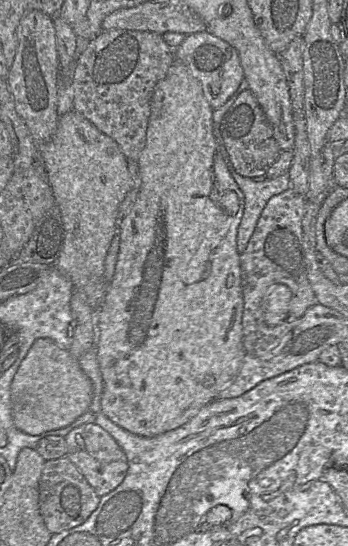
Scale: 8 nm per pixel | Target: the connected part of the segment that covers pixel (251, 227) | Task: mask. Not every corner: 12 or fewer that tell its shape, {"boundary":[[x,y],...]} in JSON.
{"boundary":[[229,170],[245,197],[237,232],[242,254],[271,197],[290,188],[288,172],[256,182]]}

